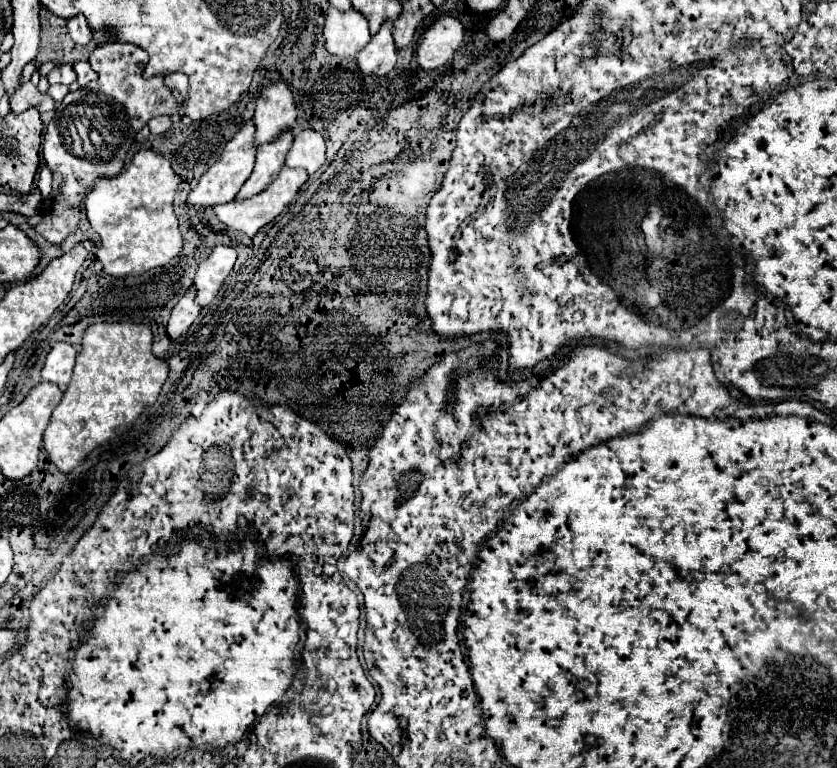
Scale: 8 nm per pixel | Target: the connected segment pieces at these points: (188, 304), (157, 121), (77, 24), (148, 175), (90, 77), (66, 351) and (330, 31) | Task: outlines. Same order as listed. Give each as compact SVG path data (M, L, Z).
M191 288L183 294L183 298L171 310L171 318L167 324L169 338L179 340L189 330L189 326L195 322L195 318L199 316L199 310L201 310L201 306L195 304L195 290Z
M157 116L157 118L153 118L153 120L149 122L151 134L165 134L171 126L173 126L173 122L171 122L169 116Z
M75 16L73 20L69 20L69 22L67 22L67 28L69 28L69 34L71 34L71 38L73 38L73 42L75 42L75 44L87 46L87 44L93 40L93 36L91 36L91 30L89 30L89 26L87 26L85 16Z
M141 150L133 156L127 170L115 178L101 178L85 198L85 214L93 230L101 236L97 260L109 276L139 276L177 258L183 250L179 222L173 212L173 196L181 178L173 172L169 160L153 150Z
M83 60L83 62L77 62L75 66L75 72L77 72L77 82L79 82L79 86L87 86L89 82L93 82L93 80L97 80L97 72Z
M57 342L53 344L51 352L47 354L45 366L43 366L43 380L57 384L61 390L67 388L71 374L73 374L73 366L75 366L75 358L77 358L77 350L67 344L67 342Z
M329 8L325 28L325 48L335 58L355 60L359 50L369 44L369 26L367 20L351 8L349 12L337 12L337 8Z

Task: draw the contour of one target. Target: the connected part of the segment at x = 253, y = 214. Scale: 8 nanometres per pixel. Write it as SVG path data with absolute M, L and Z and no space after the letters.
M285 166L285 168L281 170L279 178L277 178L265 192L261 192L261 194L249 198L249 200L241 200L241 202L239 202L239 200L233 200L233 202L229 202L229 204L219 204L219 206L213 208L213 210L215 210L217 218L219 218L225 226L229 226L229 228L233 228L233 230L239 230L239 232L247 234L249 238L253 238L263 226L267 226L271 220L275 220L275 218L285 210L285 206L295 198L295 194L299 192L299 188L301 188L305 182L307 182L307 172L305 172L305 170L301 170L301 168L291 170L291 168Z

